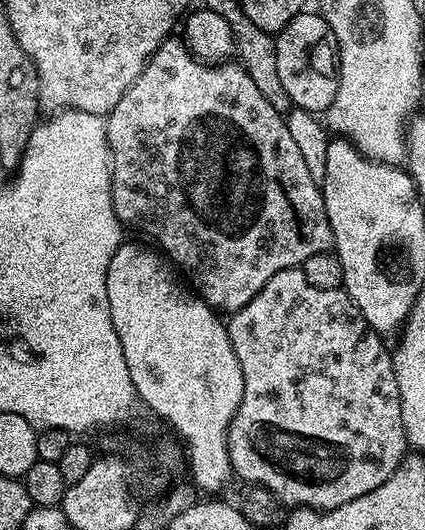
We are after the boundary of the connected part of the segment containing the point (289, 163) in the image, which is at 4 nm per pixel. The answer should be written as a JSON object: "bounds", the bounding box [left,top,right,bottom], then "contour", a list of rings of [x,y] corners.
{"bounds":[105,38,334,314],"contour":[[[168,38],[154,53],[151,54],[149,62],[144,66],[142,73],[128,86],[124,98],[116,102],[116,106],[105,117],[106,137],[110,147],[110,158],[112,167],[110,177],[112,178],[112,206],[116,210],[116,218],[127,229],[135,228],[146,236],[155,240],[153,243],[164,253],[165,259],[183,277],[187,276],[189,287],[193,289],[198,297],[219,314],[233,314],[252,298],[272,278],[272,274],[280,274],[280,270],[297,268],[312,254],[320,254],[333,249],[334,235],[332,226],[328,222],[328,214],[324,210],[324,198],[319,181],[312,178],[300,149],[292,134],[288,134],[286,117],[270,105],[268,98],[260,94],[256,82],[248,78],[241,64],[237,62],[203,63],[199,60],[181,39]]]}

